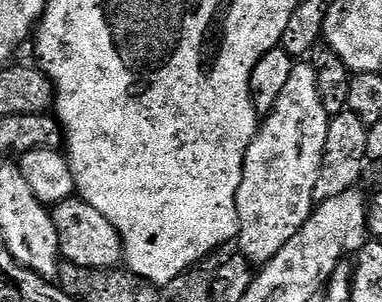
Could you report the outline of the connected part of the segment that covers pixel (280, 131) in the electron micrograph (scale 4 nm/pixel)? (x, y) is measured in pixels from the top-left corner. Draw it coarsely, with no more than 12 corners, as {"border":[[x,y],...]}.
{"border":[[312,63],[260,121],[237,195],[263,266],[307,222],[327,146]]}

